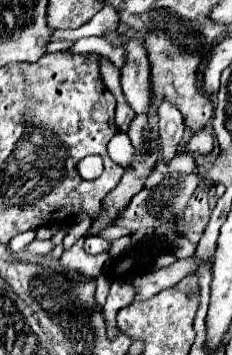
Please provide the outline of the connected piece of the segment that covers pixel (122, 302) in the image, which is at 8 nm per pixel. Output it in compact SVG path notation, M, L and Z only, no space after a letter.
M124 281L112 282L111 289L106 299L106 305L104 305L104 318L107 326L107 335L110 339L114 339L119 333L119 329L116 323L116 313L130 305L134 301L134 295L136 295L136 289Z

